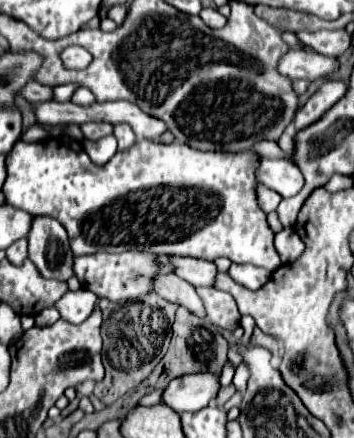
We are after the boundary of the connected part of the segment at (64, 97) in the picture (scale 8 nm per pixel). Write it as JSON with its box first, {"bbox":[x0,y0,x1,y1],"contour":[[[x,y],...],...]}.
{"bbox":[52,85,78,101],"contour":[[[58,85],[52,89],[54,101],[70,101],[72,93],[78,89],[78,85]]]}

